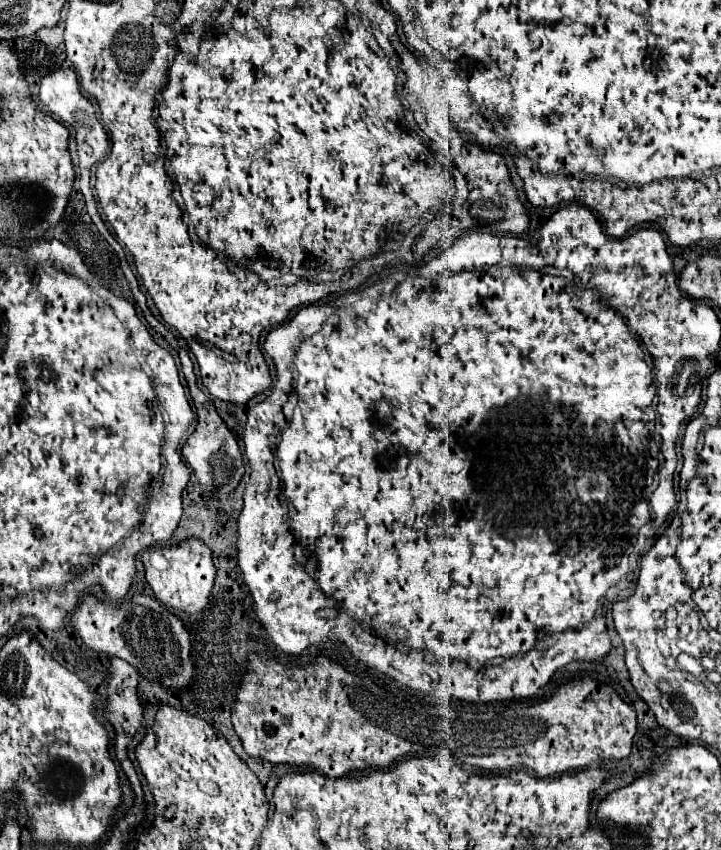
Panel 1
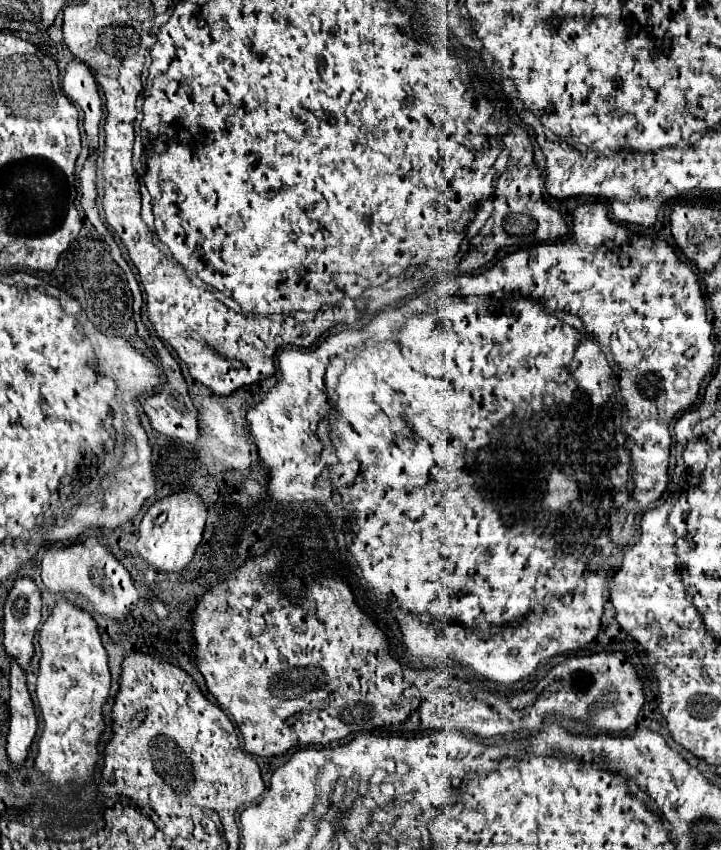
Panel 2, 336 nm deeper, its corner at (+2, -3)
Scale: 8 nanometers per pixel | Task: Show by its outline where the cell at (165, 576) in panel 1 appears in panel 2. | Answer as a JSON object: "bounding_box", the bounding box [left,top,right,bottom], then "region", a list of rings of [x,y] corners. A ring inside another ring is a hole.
{"bounding_box":[137,492,207,572],"region":[[[179,492],[155,502],[139,524],[137,550],[141,558],[159,572],[181,572],[193,560],[193,554],[201,542],[207,510],[199,496],[193,492]]]}

